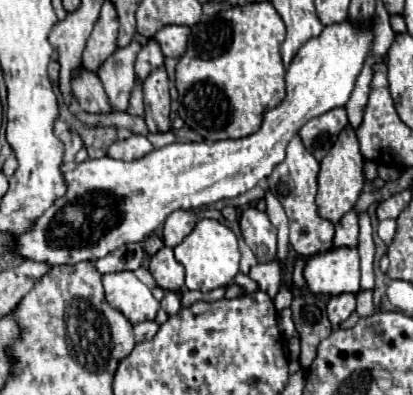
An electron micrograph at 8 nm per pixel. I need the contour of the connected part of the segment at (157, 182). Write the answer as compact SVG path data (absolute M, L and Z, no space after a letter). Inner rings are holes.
M346 19L342 23L326 25L324 31L304 43L290 61L286 73L286 99L270 109L264 115L260 131L248 137L216 141L210 145L172 143L130 163L108 155L86 159L74 171L64 173L68 185L66 195L36 221L32 231L16 239L18 253L26 259L50 265L96 261L126 243L144 241L172 211L190 211L246 193L284 161L286 147L302 125L334 107L346 105L354 91L356 77L372 49L372 41L374 21L358 25ZM62 209L70 209L66 211L70 219L66 215L56 219L56 213Z

